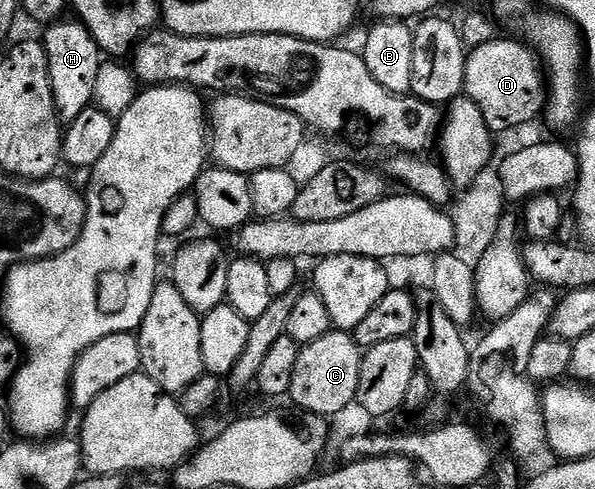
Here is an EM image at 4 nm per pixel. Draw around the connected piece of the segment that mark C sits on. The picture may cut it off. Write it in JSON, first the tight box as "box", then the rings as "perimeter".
{"box":[288,331,364,417],"perimeter":[[[333,331],[322,335],[322,339],[314,339],[314,343],[301,348],[298,363],[294,363],[294,379],[288,388],[290,398],[308,413],[332,417],[356,401],[363,362],[364,353],[351,332]]]}

